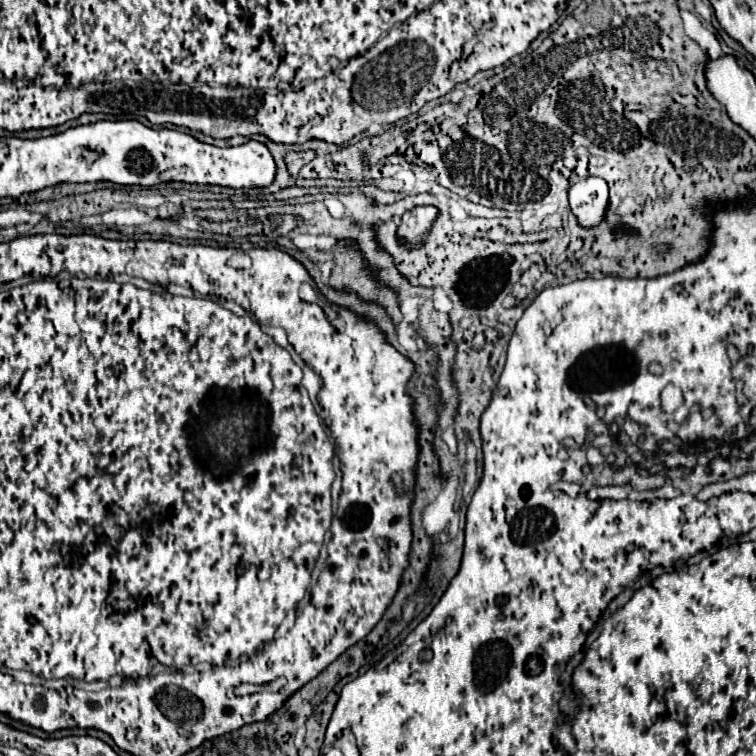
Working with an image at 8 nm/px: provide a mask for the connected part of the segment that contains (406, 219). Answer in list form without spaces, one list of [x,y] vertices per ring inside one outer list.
[[[433,206],[425,208],[415,208],[411,212],[405,212],[401,218],[401,226],[397,230],[399,238],[403,242],[411,242],[415,246],[421,244],[421,238],[429,232],[433,218],[437,216],[437,210]]]

